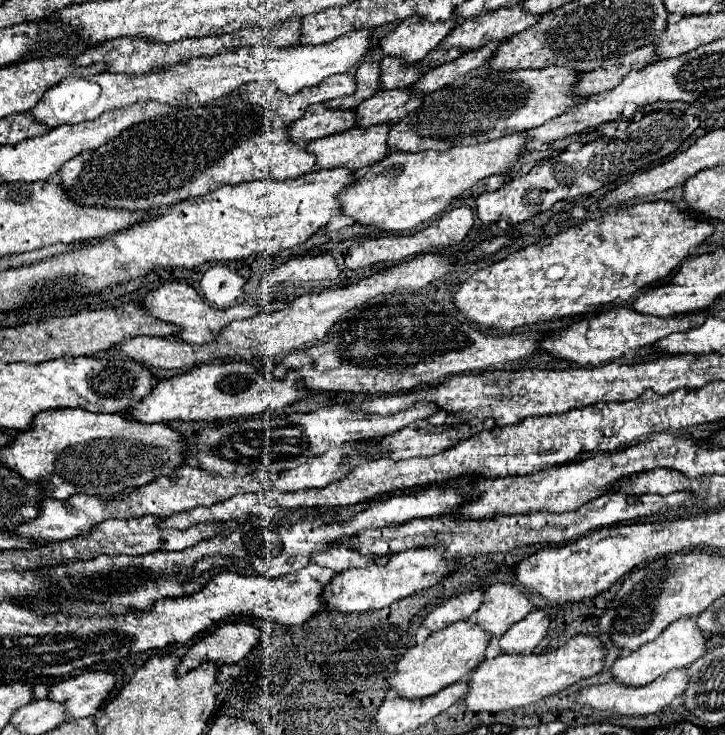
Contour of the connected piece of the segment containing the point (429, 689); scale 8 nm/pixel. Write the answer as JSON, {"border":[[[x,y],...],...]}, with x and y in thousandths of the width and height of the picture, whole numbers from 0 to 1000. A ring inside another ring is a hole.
{"border":[[[634,842],[615,856],[596,861],[585,875],[571,878],[560,886],[557,897],[549,899],[549,916],[538,924],[538,937],[549,946],[560,946],[563,951],[579,951],[588,946],[599,946],[601,940],[640,924],[646,916],[651,916],[665,899],[670,880],[676,875],[679,864],[670,861],[659,848],[651,842]]]}

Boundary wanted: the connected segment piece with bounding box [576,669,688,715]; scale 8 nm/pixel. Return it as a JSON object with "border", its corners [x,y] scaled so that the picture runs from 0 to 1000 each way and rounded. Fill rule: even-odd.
{"border":[[[932,910],[932,913],[924,913],[924,916],[902,924],[899,929],[894,929],[888,935],[863,935],[863,932],[858,932],[852,927],[841,927],[836,932],[817,932],[817,935],[803,937],[794,946],[794,954],[803,956],[803,959],[811,959],[817,965],[828,965],[828,967],[839,967],[841,965],[841,967],[850,967],[855,973],[894,973],[894,970],[913,967],[927,954],[941,948],[946,935],[949,935],[946,910]]]}

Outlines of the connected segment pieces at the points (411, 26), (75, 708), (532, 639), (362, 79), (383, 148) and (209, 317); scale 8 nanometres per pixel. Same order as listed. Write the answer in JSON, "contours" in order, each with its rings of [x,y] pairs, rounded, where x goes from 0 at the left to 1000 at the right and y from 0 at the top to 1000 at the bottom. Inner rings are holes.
{"contours":[[[[577,20],[557,26],[541,45],[530,48],[521,64],[532,75],[554,75],[554,80],[582,80],[601,67],[612,50],[629,37],[629,26],[588,29]]],[[[119,913],[69,935],[66,951],[86,956],[91,973],[99,978],[124,976],[135,967],[143,951],[157,937],[160,924],[146,913]]],[[[739,829],[692,864],[690,883],[695,888],[734,888],[734,883],[753,867],[756,850],[759,837],[753,829]]],[[[513,83],[499,86],[491,97],[491,113],[494,113],[494,124],[488,129],[472,132],[472,135],[458,135],[450,143],[461,146],[461,148],[491,148],[499,137],[519,129],[527,121],[524,118],[524,86],[513,86]]],[[[527,167],[527,170],[516,170],[516,173],[488,173],[483,178],[463,181],[463,184],[430,192],[428,205],[439,214],[439,222],[436,222],[439,230],[477,227],[477,230],[497,233],[502,227],[510,227],[510,224],[527,219],[538,208],[535,178],[538,178],[538,167]]],[[[229,385],[229,388],[218,390],[215,396],[207,396],[204,401],[199,401],[193,415],[212,434],[248,445],[248,450],[240,459],[254,464],[254,467],[287,467],[314,439],[320,439],[326,434],[342,434],[342,431],[350,431],[359,426],[359,418],[348,410],[323,415],[317,420],[295,420],[273,401],[270,393],[265,393],[262,388],[254,388],[254,385]]]]}

